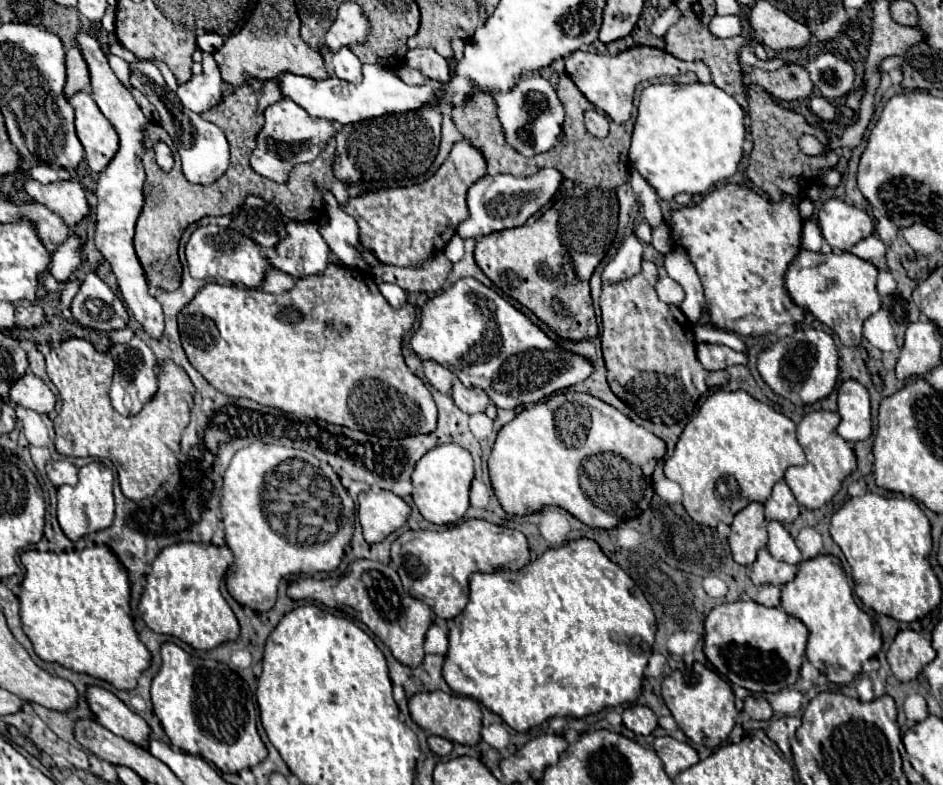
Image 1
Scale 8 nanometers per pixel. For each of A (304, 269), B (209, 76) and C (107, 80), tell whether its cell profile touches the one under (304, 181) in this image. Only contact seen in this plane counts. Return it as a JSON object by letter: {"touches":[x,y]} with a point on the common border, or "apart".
{"A":{"touches":[301,221]},"B":{"touches":[211,107]},"C":{"touches":[138,218]}}

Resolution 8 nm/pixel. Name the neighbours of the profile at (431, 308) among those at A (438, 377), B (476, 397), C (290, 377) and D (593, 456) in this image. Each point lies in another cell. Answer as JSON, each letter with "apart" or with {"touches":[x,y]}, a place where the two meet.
{"A":{"touches":[442,365]},"B":{"touches":[475,386]},"C":{"touches":[412,330]},"D":{"touches":[551,395]}}

